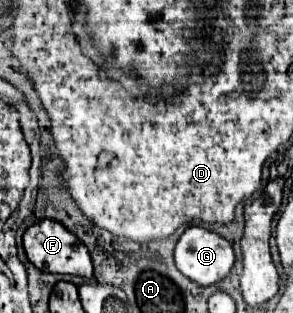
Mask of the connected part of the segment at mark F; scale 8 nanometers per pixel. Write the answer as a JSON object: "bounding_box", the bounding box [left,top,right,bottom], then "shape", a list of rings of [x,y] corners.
{"bounding_box":[24,219,92,277],"shape":[[[42,219],[34,225],[30,225],[24,233],[24,249],[28,255],[28,261],[36,265],[40,271],[48,273],[66,273],[66,275],[80,275],[80,277],[92,277],[92,259],[86,249],[86,245],[74,237],[64,225],[52,219]]]}

